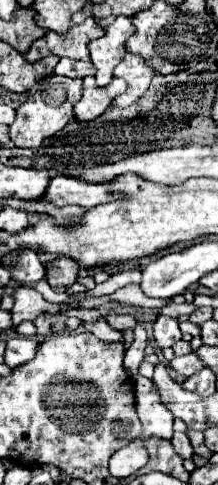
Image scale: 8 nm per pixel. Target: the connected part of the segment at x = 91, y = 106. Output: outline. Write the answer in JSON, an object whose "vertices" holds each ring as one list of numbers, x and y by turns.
{"vertices":[[85,77,83,79,83,97,75,105,75,119,77,121,93,121,97,119,117,95,125,91,125,81,113,79,107,87,99,87,95,83,95,77]]}

